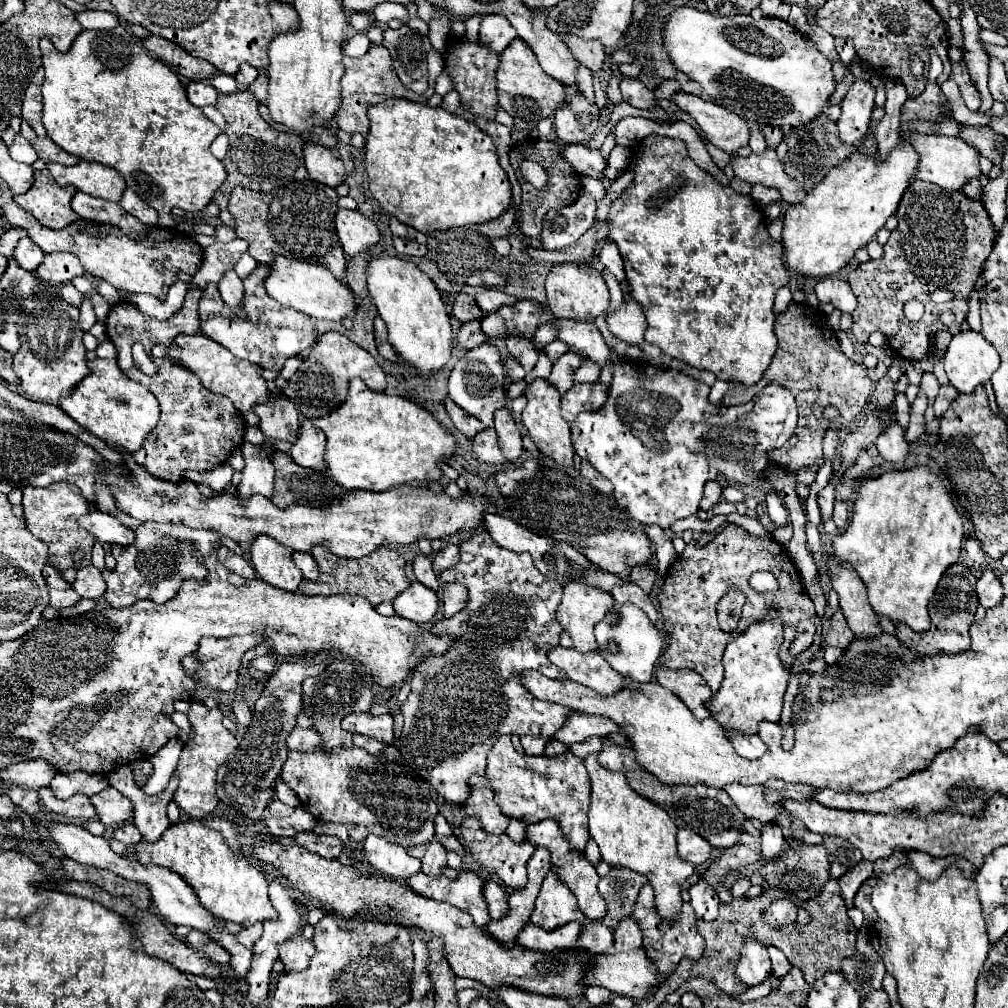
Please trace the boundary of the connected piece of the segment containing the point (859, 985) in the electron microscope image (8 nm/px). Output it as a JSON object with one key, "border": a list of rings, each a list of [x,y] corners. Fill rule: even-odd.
{"border":[[[865,926],[859,928],[859,934],[857,934],[857,952],[851,958],[841,962],[841,970],[845,978],[859,990],[861,998],[881,988],[885,966],[879,954],[873,950]]]}

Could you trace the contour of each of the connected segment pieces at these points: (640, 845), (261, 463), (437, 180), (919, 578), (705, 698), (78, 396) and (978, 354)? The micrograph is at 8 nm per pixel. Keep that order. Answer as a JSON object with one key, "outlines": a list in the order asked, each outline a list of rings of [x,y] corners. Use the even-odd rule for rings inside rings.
{"outlines":[[[[599,752],[589,754],[583,762],[591,778],[589,832],[599,844],[603,860],[609,866],[625,866],[647,876],[649,884],[655,888],[655,906],[661,918],[675,920],[681,912],[681,882],[695,870],[677,854],[675,822],[659,804],[639,798],[635,790],[631,790],[625,774],[599,766]]],[[[245,442],[241,446],[241,452],[245,456],[245,468],[243,468],[243,480],[237,486],[237,496],[241,502],[245,502],[253,494],[261,494],[265,498],[273,496],[273,464],[267,460],[261,446],[253,446]]],[[[391,98],[367,110],[371,120],[365,138],[365,168],[369,174],[371,194],[381,208],[393,214],[399,222],[421,232],[447,230],[467,224],[483,224],[501,216],[511,206],[511,184],[499,166],[493,140],[473,122],[451,114],[443,108],[415,104],[405,98]]],[[[915,466],[915,468],[907,468],[907,470],[891,470],[891,472],[885,472],[885,474],[877,476],[877,478],[863,478],[863,480],[859,482],[857,500],[855,500],[855,510],[853,510],[851,524],[847,526],[847,530],[845,530],[843,534],[839,534],[839,536],[833,538],[833,554],[835,554],[835,558],[849,562],[849,564],[857,570],[857,574],[861,576],[861,580],[867,584],[869,602],[871,602],[871,606],[873,606],[873,610],[875,610],[877,614],[887,616],[887,618],[891,618],[893,622],[901,620],[901,622],[905,622],[907,626],[911,626],[915,632],[925,632],[925,630],[931,626],[931,618],[929,618],[929,612],[927,612],[929,600],[933,598],[933,594],[935,594],[935,590],[937,590],[937,584],[939,584],[943,572],[945,572],[951,564],[955,564],[957,558],[959,558],[961,544],[963,544],[963,538],[965,538],[965,532],[963,532],[963,530],[965,530],[965,528],[963,528],[963,516],[957,512],[951,494],[949,494],[949,492],[945,490],[945,486],[943,486],[941,476],[933,474],[933,472],[929,470],[929,466]]],[[[661,666],[657,670],[657,680],[663,688],[667,688],[675,696],[679,696],[681,702],[693,712],[693,716],[697,720],[705,720],[711,716],[707,702],[711,700],[713,692],[697,672],[693,672],[693,670],[671,670],[671,668]]],[[[89,360],[89,370],[89,376],[59,400],[61,410],[67,412],[87,432],[105,440],[111,448],[123,448],[127,452],[139,450],[145,436],[157,426],[157,398],[149,394],[141,384],[129,380],[117,366],[117,360]]],[[[967,330],[951,338],[945,352],[945,372],[959,392],[973,392],[975,386],[987,384],[999,368],[999,354],[983,334]]]]}

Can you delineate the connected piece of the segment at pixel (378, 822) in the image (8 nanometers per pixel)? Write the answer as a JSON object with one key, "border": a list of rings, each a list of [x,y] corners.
{"border":[[[389,744],[379,754],[369,754],[363,748],[335,748],[335,750],[313,750],[311,754],[301,754],[291,750],[287,756],[287,762],[281,770],[281,780],[299,796],[303,808],[311,812],[319,822],[335,822],[343,824],[349,830],[351,840],[363,842],[367,834],[377,834],[387,838],[389,842],[411,846],[411,844],[423,844],[433,838],[433,820],[437,816],[437,804],[431,798],[429,784],[419,778],[413,768],[403,760],[399,748],[395,744]]]}

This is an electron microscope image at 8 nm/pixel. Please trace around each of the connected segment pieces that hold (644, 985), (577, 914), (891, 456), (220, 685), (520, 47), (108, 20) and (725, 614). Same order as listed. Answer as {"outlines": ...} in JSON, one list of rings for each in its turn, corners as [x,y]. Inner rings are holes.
{"outlines":[[[[641,946],[639,950],[631,950],[631,954],[605,954],[601,958],[595,958],[593,968],[585,976],[585,982],[587,986],[605,986],[615,994],[641,1000],[659,984],[659,976],[655,976],[655,968],[651,966],[647,954],[643,954]]],[[[551,870],[539,890],[531,922],[535,926],[543,926],[545,930],[555,930],[571,920],[583,922],[583,912],[575,902],[575,894],[571,894],[571,890],[555,878],[555,870]]],[[[893,418],[893,422],[889,422],[887,430],[883,434],[879,434],[875,444],[877,444],[879,454],[887,462],[903,462],[905,456],[909,454],[909,444],[905,442],[905,430],[897,422],[897,418]]],[[[245,634],[225,640],[203,638],[197,650],[197,656],[203,660],[197,678],[215,690],[233,692],[237,688],[237,670],[241,666],[241,658],[257,644],[259,634]]],[[[515,38],[499,54],[497,96],[499,96],[499,106],[513,116],[515,126],[519,130],[531,130],[537,126],[539,120],[551,116],[565,102],[565,88],[559,80],[545,74],[533,50],[521,38]]],[[[89,10],[89,12],[77,14],[77,18],[79,18],[81,26],[85,26],[85,28],[115,28],[115,26],[119,26],[117,14],[111,14],[111,12]]],[[[731,586],[731,590],[719,600],[717,618],[719,618],[719,626],[725,632],[733,632],[737,628],[743,604],[745,604],[745,594],[741,594],[741,590],[735,586]]]]}

